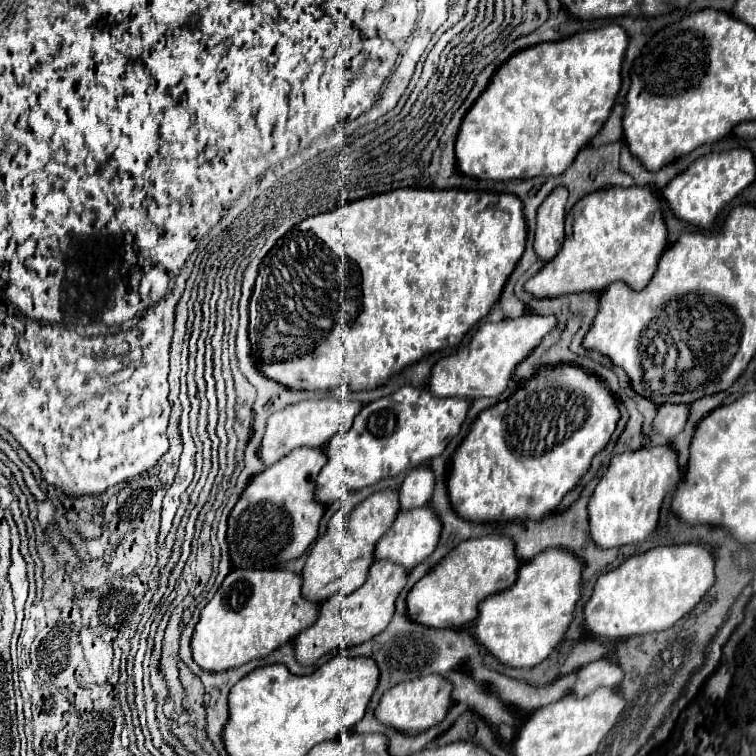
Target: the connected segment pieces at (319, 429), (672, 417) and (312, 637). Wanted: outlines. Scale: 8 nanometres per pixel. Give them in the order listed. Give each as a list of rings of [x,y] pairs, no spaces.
[[[327,397],[327,399],[299,401],[299,403],[293,403],[281,411],[273,413],[265,425],[265,435],[263,435],[261,449],[259,449],[261,461],[269,467],[275,461],[279,461],[281,457],[285,457],[295,447],[303,447],[303,445],[305,447],[325,447],[327,441],[335,433],[345,431],[353,425],[353,419],[359,413],[359,409],[361,409],[361,403],[357,403],[357,401],[341,401],[335,397]]]
[[[673,403],[659,405],[657,417],[653,419],[653,429],[669,441],[677,437],[677,433],[681,433],[687,415],[689,415],[689,405],[673,405]]]
[[[377,559],[369,567],[367,579],[359,589],[355,589],[349,595],[335,593],[333,597],[323,601],[319,607],[319,619],[311,627],[301,631],[293,641],[293,649],[295,649],[295,657],[297,657],[299,665],[313,665],[325,653],[329,653],[337,647],[353,647],[353,645],[365,643],[365,641],[373,639],[375,635],[379,635],[393,617],[395,599],[397,599],[399,591],[403,589],[405,581],[407,581],[405,569],[399,569],[399,565],[391,565],[391,561]]]

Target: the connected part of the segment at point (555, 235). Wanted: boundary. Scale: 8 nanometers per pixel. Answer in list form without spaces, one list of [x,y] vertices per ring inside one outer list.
[[[555,187],[537,209],[537,231],[535,231],[533,249],[537,257],[543,261],[553,259],[559,247],[563,245],[567,197],[569,193],[565,187]]]

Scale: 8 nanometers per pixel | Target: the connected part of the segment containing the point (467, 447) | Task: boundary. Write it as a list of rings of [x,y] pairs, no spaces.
[[[553,365],[543,367],[509,399],[487,407],[473,423],[469,435],[453,453],[451,471],[447,479],[447,491],[453,511],[465,521],[491,523],[513,519],[543,519],[553,511],[565,493],[569,493],[579,479],[587,473],[591,459],[607,445],[615,425],[619,421],[619,409],[609,387],[577,365]]]

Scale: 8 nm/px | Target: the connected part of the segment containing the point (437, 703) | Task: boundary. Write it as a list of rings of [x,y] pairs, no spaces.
[[[425,675],[419,679],[397,683],[395,687],[387,689],[375,707],[375,717],[387,727],[393,727],[403,733],[421,733],[427,731],[431,725],[437,725],[447,715],[447,709],[453,705],[451,701],[451,683],[445,681],[441,675]]]

